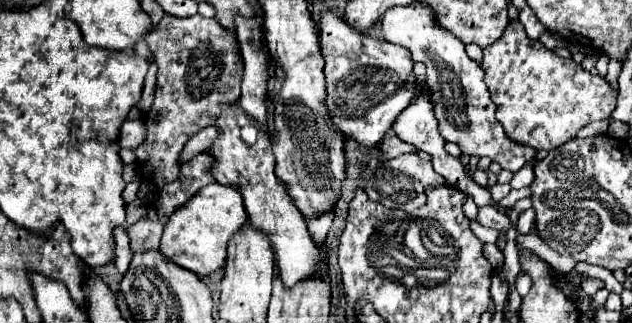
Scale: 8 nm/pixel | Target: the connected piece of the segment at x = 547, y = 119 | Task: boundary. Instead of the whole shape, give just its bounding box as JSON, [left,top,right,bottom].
[482,19,616,151]

